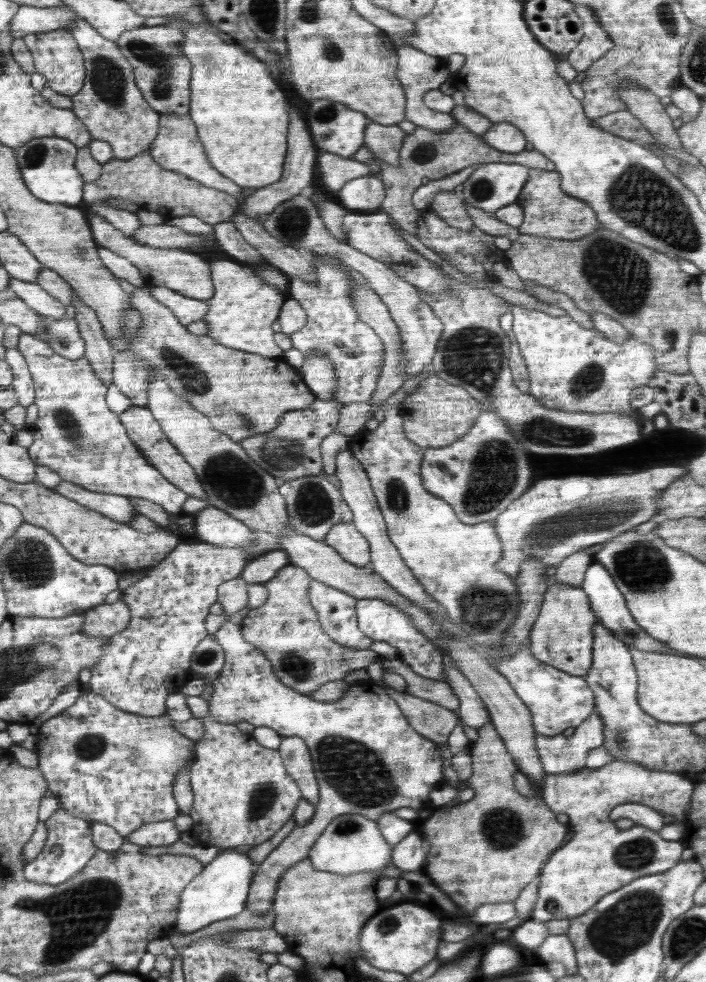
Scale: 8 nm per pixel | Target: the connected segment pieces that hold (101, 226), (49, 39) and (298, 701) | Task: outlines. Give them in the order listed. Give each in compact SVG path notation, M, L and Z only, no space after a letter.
M92 216L90 230L99 249L114 252L138 268L144 285L165 286L178 292L178 294L201 301L212 298L215 291L212 282L214 275L210 268L212 263L204 260L199 252L192 253L184 249L154 248L153 246L146 246L146 244L138 244L100 216Z
M66 28L34 33L23 39L33 56L35 72L46 78L46 87L69 97L80 92L87 80L83 51L80 50L78 40Z
M224 622L214 635L214 640L225 652L225 663L218 678L209 680L214 690L212 699L208 701L209 715L221 723L249 722L256 727L268 727L279 737L304 738L312 755L314 775L319 784L319 799L312 819L304 826L296 825L267 858L257 864L251 878L246 907L262 914L274 904L280 874L286 873L292 865L307 858L316 839L334 819L342 814L358 814L376 821L385 813L392 813L399 808L412 808L418 813L428 801L428 794L440 786L444 778L444 759L437 744L413 731L410 723L406 724L406 718L400 720L404 716L401 712L394 712L394 706L388 706L389 697L381 693L371 680L350 685L347 693L334 702L317 702L280 683L280 679L272 672L272 664L268 662L268 658L256 646L244 640L240 625Z

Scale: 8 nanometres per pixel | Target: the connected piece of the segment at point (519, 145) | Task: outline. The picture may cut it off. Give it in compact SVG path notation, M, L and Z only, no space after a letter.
M508 122L493 123L484 134L484 142L504 153L516 153L526 150L526 138L523 132Z

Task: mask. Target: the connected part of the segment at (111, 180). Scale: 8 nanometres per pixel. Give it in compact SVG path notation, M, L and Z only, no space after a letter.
M148 152L131 159L113 158L104 163L98 180L85 184L84 195L84 201L88 204L115 199L122 203L138 205L148 211L162 213L166 220L190 215L210 225L230 221L231 214L235 213L240 204L235 196L202 186L192 178L162 168L154 162Z

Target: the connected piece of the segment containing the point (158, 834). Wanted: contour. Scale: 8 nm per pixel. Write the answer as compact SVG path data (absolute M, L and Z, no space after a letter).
M174 820L151 822L141 826L134 833L124 837L125 841L143 846L168 846L180 840L181 832L176 829Z

